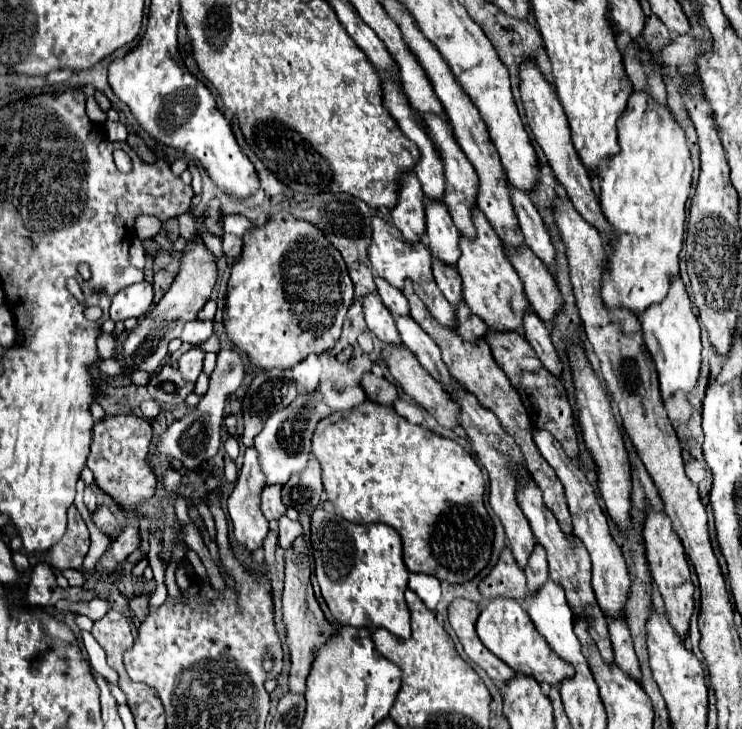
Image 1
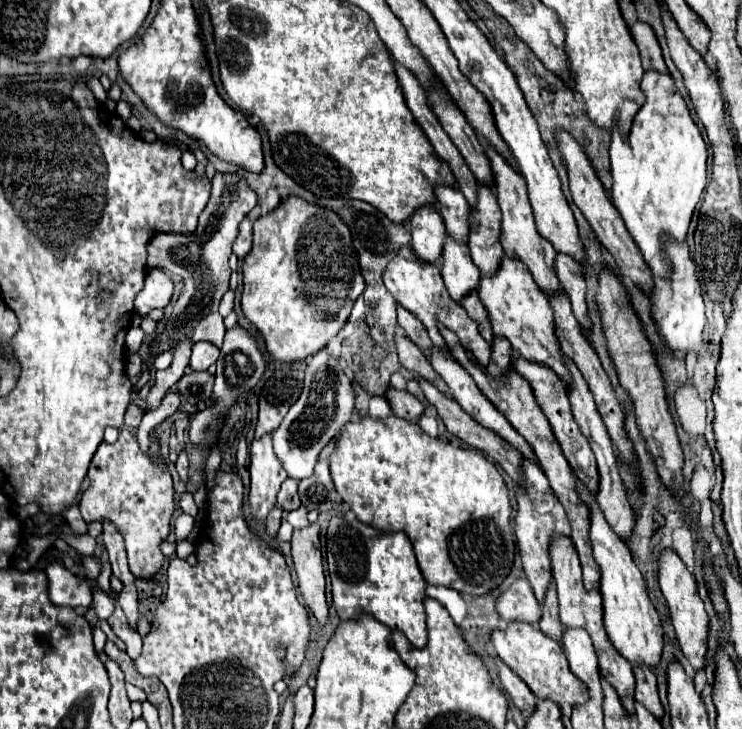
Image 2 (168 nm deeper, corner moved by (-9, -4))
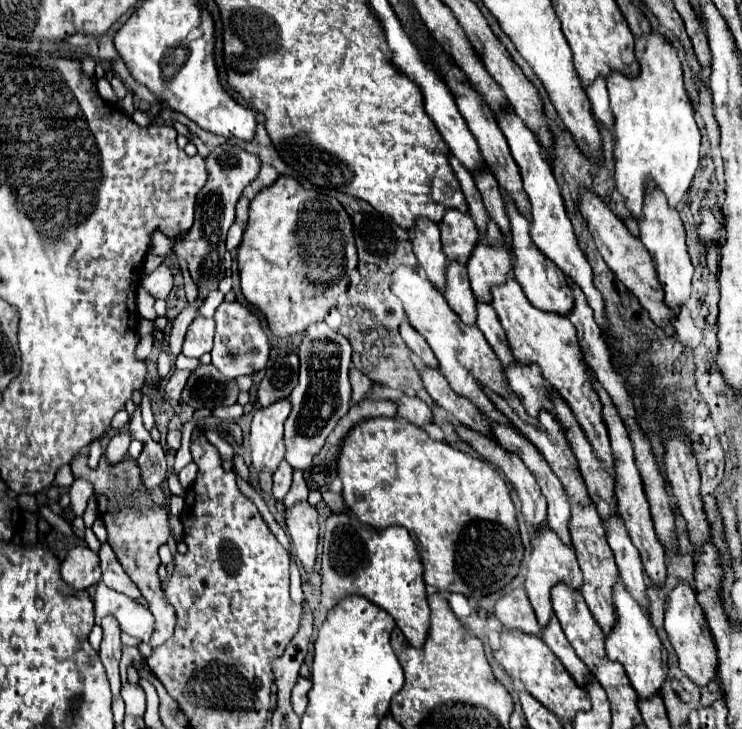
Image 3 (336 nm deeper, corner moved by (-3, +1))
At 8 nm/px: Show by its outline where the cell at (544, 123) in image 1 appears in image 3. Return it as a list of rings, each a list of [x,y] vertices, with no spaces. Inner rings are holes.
[[[582,192],[584,196],[580,196],[580,212],[588,224],[588,230],[604,258],[604,262],[610,266],[610,270],[614,272],[614,276],[638,298],[638,302],[646,308],[646,312],[650,314],[652,322],[660,328],[666,330],[668,336],[674,336],[676,330],[672,326],[672,318],[674,318],[674,312],[664,304],[664,292],[660,292],[660,282],[656,280],[656,268],[650,260],[650,254],[648,250],[644,248],[644,244],[634,238],[628,228],[624,226],[624,222],[620,218],[616,218],[608,206],[592,192]]]

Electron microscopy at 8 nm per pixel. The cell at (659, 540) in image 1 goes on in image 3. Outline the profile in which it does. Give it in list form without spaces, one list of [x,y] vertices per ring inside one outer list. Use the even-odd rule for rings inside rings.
[[[678,584],[666,600],[666,622],[664,630],[676,650],[680,670],[698,686],[708,686],[710,680],[714,680],[718,670],[718,656],[716,646],[710,634],[710,628],[706,624],[706,618],[702,616],[700,604],[696,602],[696,592],[688,584]]]

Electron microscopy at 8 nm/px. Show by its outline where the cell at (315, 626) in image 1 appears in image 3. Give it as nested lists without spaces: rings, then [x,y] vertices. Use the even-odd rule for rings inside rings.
[[[300,502],[292,508],[286,508],[286,526],[292,536],[296,556],[302,562],[306,572],[314,570],[316,560],[316,542],[318,542],[318,512],[308,502]]]

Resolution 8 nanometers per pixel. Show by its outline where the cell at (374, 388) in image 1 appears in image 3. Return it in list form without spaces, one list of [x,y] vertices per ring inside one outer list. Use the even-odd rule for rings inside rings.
[[[402,396],[396,404],[398,404],[398,416],[406,418],[408,422],[412,422],[420,428],[432,422],[432,410],[420,398]]]

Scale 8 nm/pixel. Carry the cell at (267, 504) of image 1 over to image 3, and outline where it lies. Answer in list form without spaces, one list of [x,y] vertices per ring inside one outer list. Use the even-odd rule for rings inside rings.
[[[282,460],[280,462],[280,468],[274,472],[272,494],[276,496],[276,500],[282,500],[288,494],[290,484],[292,484],[292,466],[286,460]]]

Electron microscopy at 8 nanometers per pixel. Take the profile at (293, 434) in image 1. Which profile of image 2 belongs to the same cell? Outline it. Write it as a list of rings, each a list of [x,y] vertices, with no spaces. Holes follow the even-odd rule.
[[[328,349],[318,351],[308,365],[300,399],[290,407],[280,427],[272,431],[274,453],[278,455],[288,477],[300,481],[312,475],[318,453],[350,421],[352,409],[354,409],[354,391],[352,391],[352,383],[346,377],[340,361],[334,355],[330,355]]]

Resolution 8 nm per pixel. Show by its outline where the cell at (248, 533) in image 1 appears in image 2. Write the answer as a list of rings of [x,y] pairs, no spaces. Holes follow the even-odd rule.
[[[270,435],[254,441],[250,447],[250,493],[248,503],[252,517],[258,523],[264,523],[272,507],[276,505],[276,493],[286,479],[278,457],[272,451]]]

